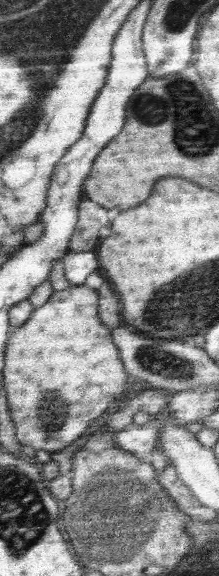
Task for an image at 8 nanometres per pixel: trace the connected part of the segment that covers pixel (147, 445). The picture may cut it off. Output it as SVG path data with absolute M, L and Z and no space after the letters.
M148 421L142 426L131 423L124 430L115 432L114 442L126 452L140 456L148 462L152 458L152 450L158 447L158 433L160 433L160 421Z

